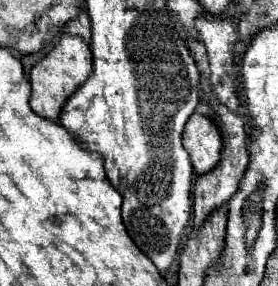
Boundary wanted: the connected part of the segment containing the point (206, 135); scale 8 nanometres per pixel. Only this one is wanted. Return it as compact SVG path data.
M196 111L196 115L192 115L192 119L188 121L188 131L184 131L184 147L190 155L192 167L196 175L206 175L210 173L222 159L222 135L218 131L218 127L212 123L210 117L206 117L202 111Z

